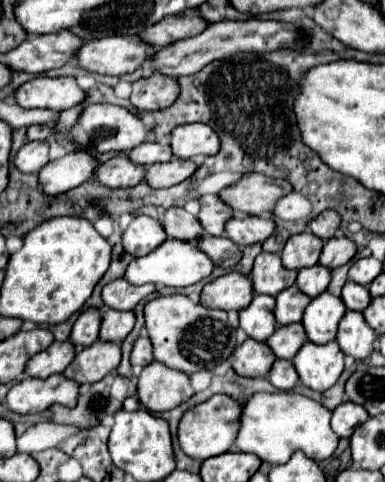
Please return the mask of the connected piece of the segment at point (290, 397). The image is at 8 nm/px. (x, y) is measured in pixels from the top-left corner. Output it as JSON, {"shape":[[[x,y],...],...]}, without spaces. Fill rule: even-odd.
{"shape":[[[296,392],[254,394],[246,400],[240,418],[240,432],[234,442],[234,450],[256,454],[270,464],[284,464],[296,450],[302,450],[314,462],[330,458],[338,448],[338,436],[330,428],[330,410],[320,402],[300,396]]]}

